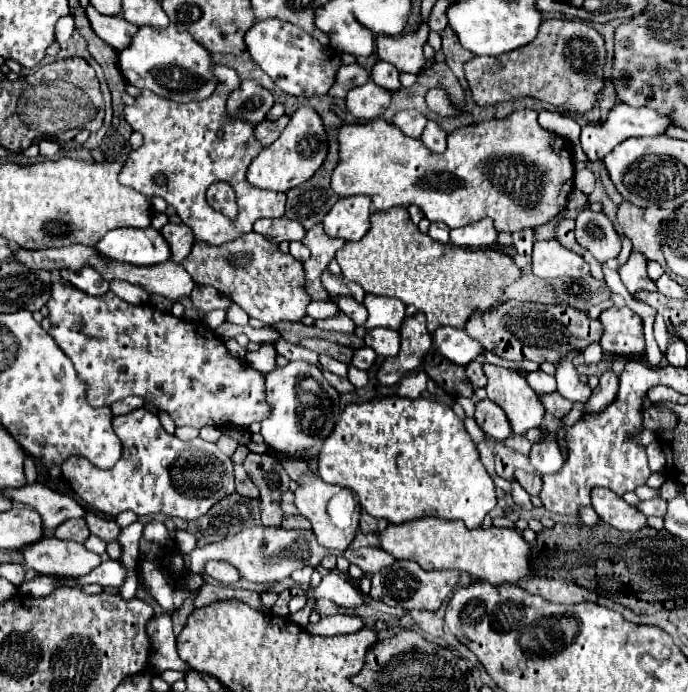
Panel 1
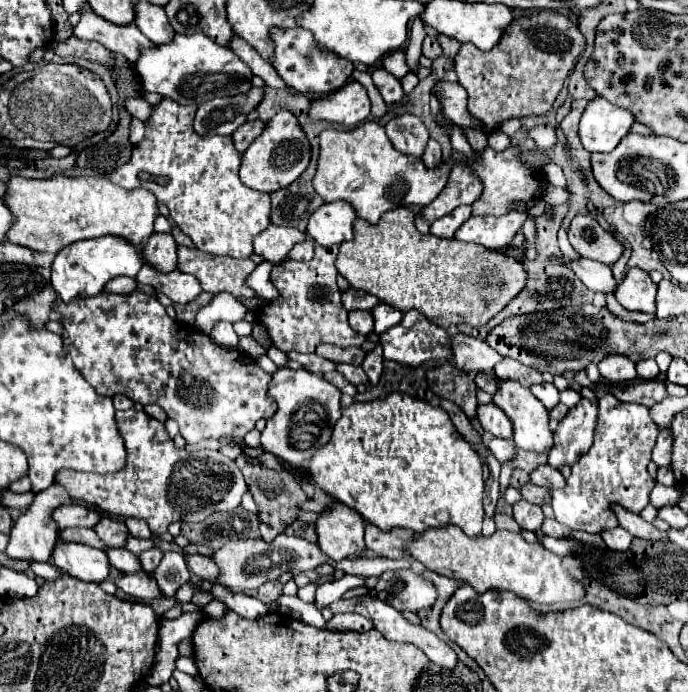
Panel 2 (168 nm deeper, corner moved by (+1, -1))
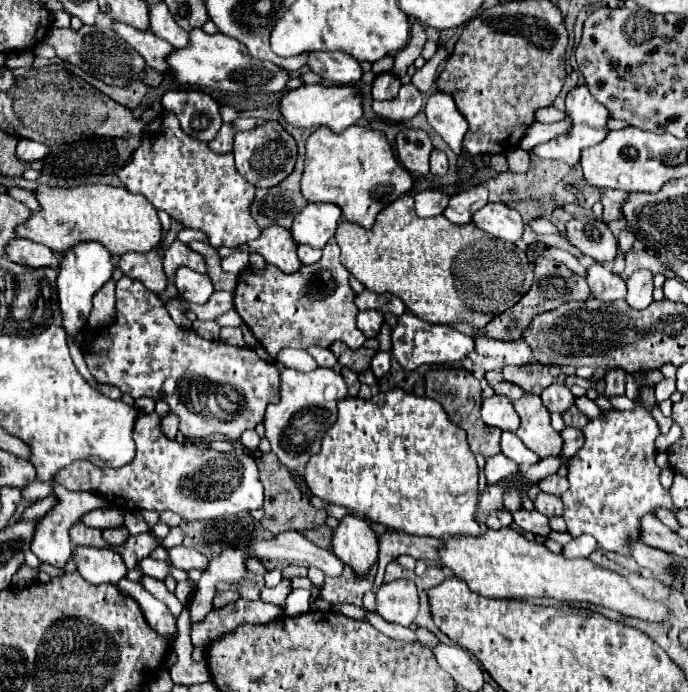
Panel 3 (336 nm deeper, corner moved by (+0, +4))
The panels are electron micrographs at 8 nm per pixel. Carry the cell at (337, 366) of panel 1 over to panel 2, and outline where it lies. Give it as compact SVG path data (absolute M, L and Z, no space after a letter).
M337 365L337 371L351 383L351 385L361 385L361 383L367 383L367 375L361 367L357 365Z

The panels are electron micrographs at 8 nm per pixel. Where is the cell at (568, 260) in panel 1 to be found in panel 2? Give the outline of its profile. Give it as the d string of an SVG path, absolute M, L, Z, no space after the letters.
M549 257L551 263L563 265L567 269L571 269L585 287L589 287L591 291L603 291L603 293L613 293L617 289L615 279L611 275L611 267L603 265L599 261L593 259L565 259L565 257Z

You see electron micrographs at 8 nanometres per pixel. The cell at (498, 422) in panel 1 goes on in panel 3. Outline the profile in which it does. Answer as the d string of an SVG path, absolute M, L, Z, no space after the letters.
M492 396L482 402L482 420L488 426L508 432L516 432L520 426L520 418L512 406L512 400L504 396Z

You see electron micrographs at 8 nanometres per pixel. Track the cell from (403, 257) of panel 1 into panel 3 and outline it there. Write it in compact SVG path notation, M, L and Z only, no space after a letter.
M412 194L400 196L392 204L388 204L376 216L376 222L370 230L342 220L336 228L334 240L342 250L340 258L344 268L354 278L358 278L368 290L374 290L378 294L390 292L394 296L400 296L412 314L434 324L466 322L474 328L484 328L494 316L514 306L532 286L534 266L530 264L526 252L520 250L514 242L498 240L496 236L474 228L472 222L458 226L450 224L450 220L446 220L444 216L420 218L414 212Z

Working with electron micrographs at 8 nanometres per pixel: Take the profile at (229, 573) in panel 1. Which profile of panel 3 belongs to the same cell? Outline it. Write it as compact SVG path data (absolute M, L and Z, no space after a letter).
M174 546L174 548L168 548L166 552L168 552L168 560L170 560L170 564L174 564L174 568L180 568L180 570L190 570L190 568L206 570L208 558L204 554L200 554L198 550L194 550L194 548Z

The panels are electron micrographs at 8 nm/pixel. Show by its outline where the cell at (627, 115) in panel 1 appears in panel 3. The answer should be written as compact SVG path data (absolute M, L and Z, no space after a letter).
M582 84L582 86L576 86L568 92L566 96L566 116L570 118L570 132L568 134L560 134L548 142L542 142L538 146L532 148L532 154L538 156L538 158L562 158L572 168L580 162L580 152L588 146L594 146L598 142L602 142L608 134L608 128L606 128L606 120L608 120L608 112L606 108L602 108L594 98L592 94L588 92L588 88Z

